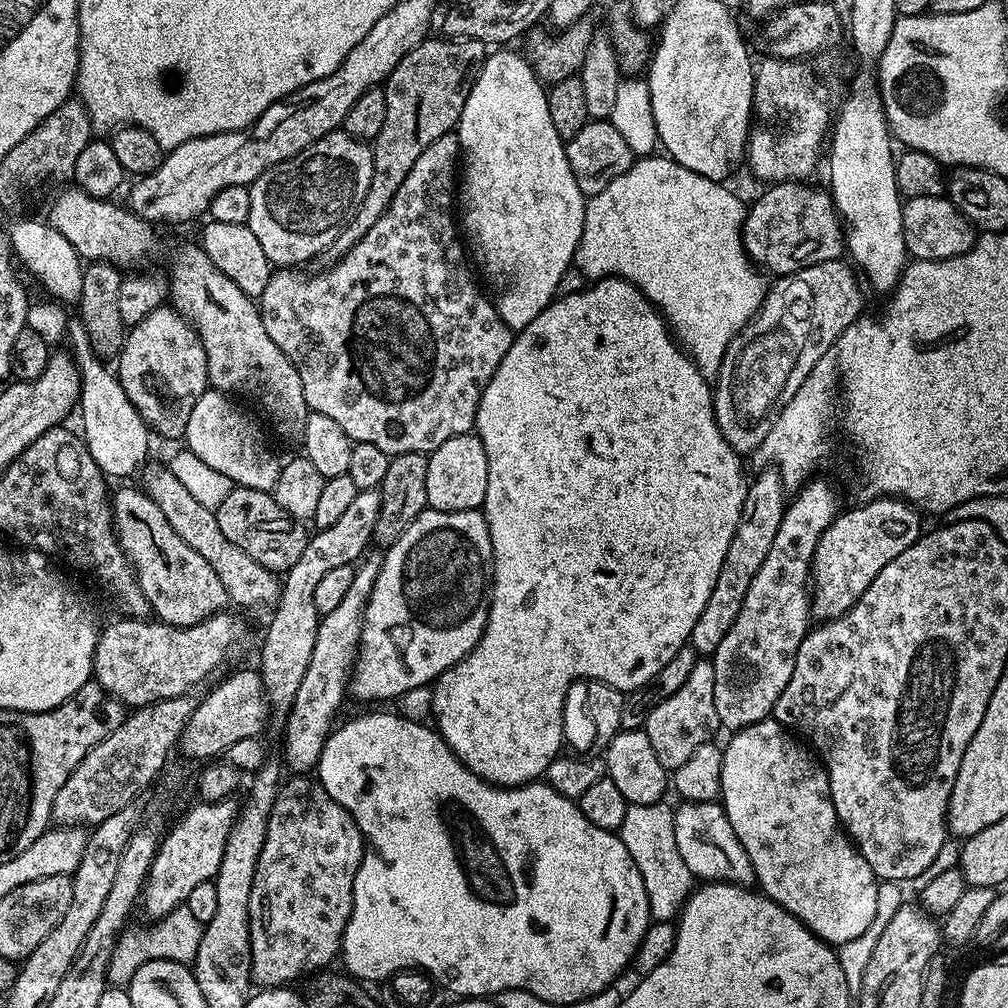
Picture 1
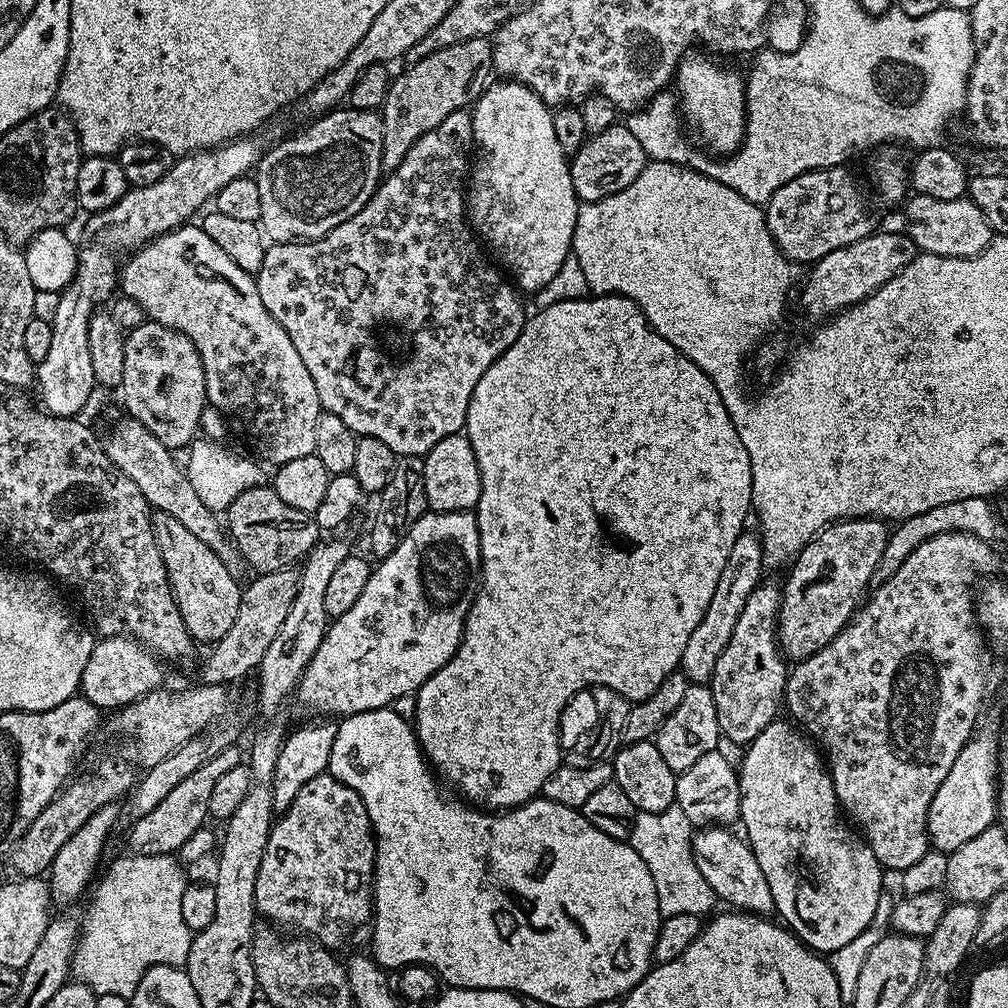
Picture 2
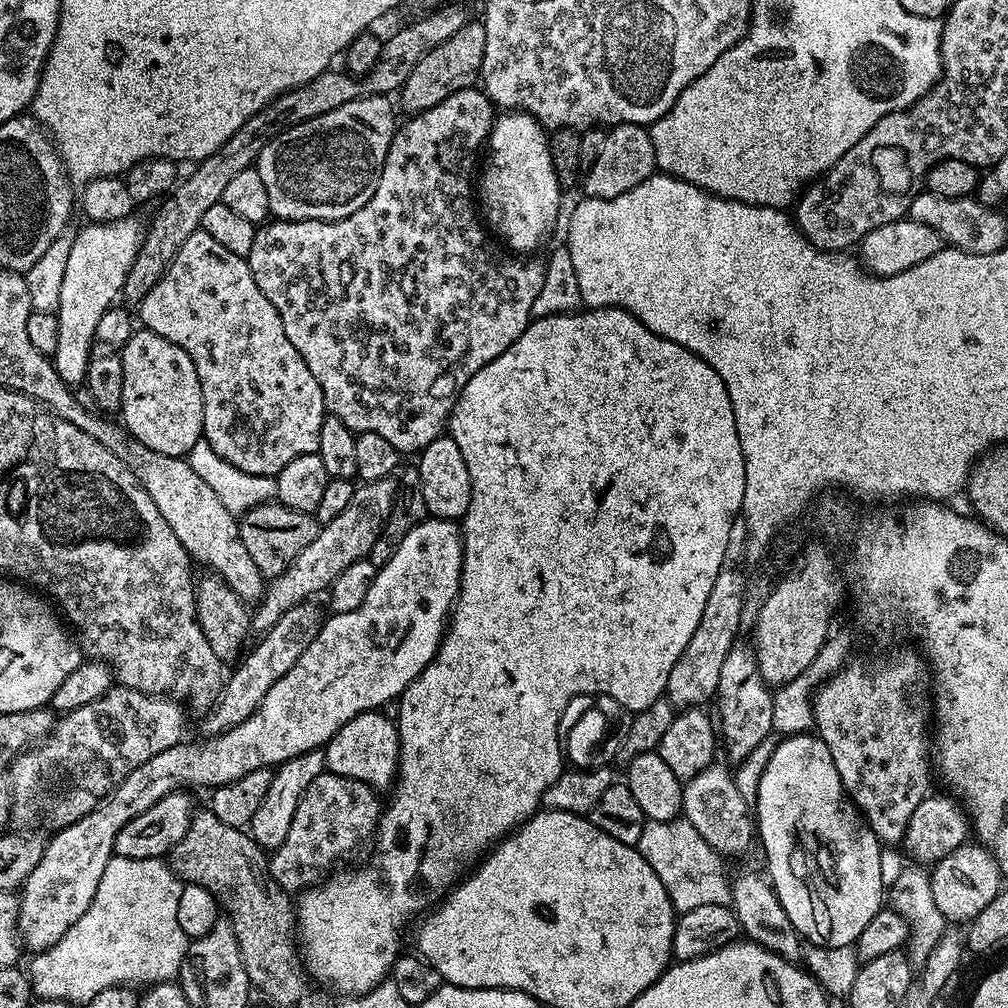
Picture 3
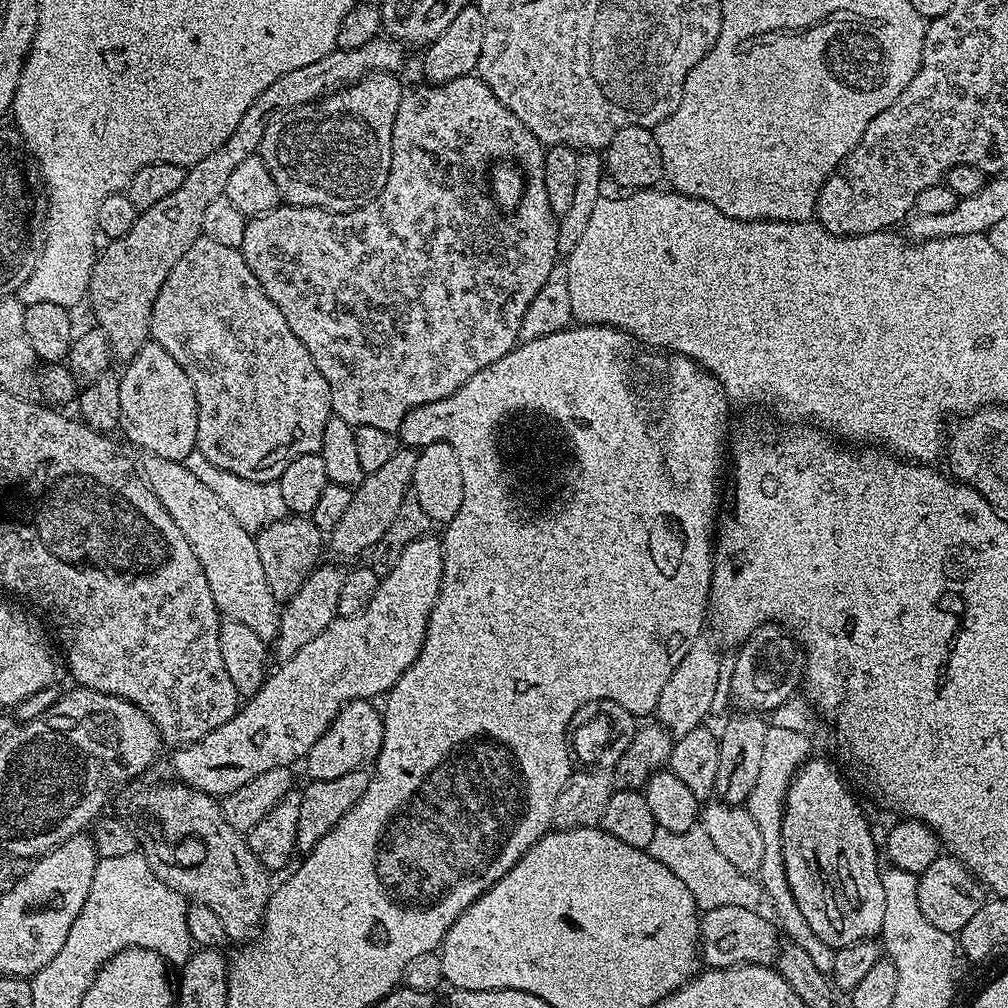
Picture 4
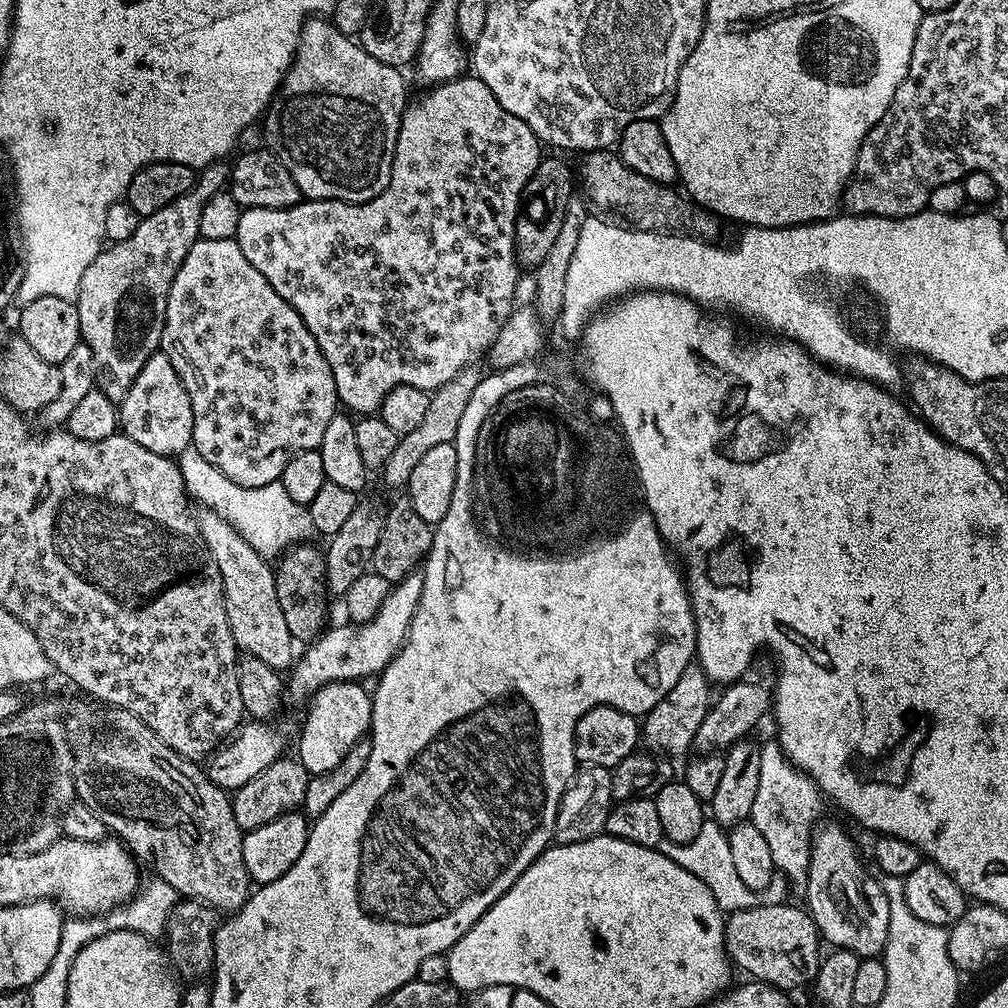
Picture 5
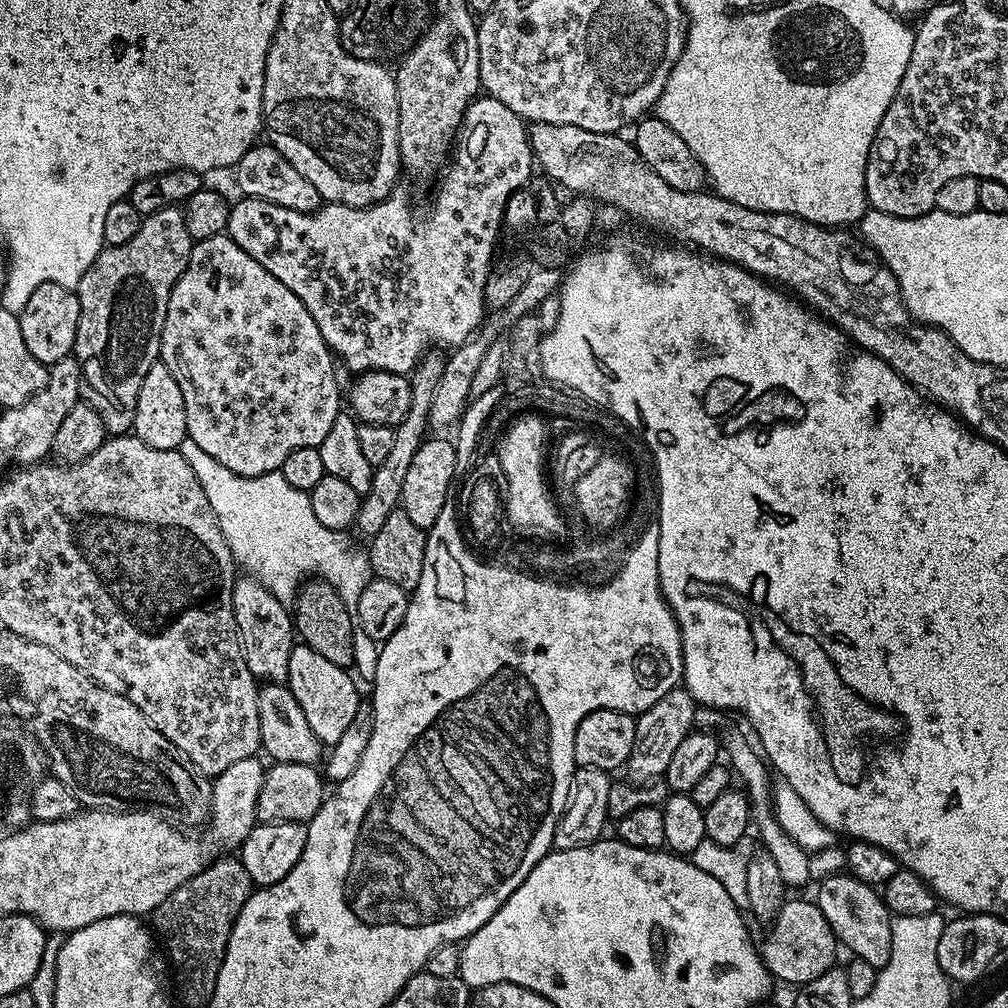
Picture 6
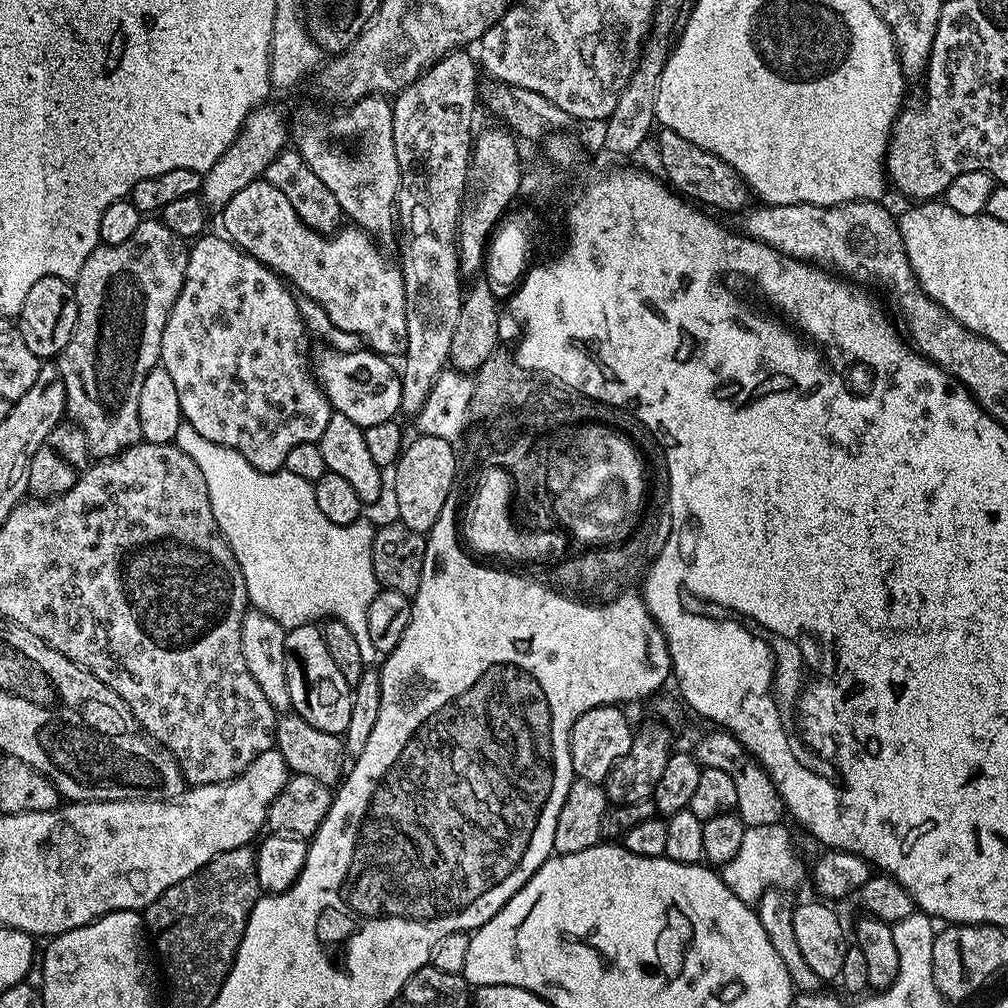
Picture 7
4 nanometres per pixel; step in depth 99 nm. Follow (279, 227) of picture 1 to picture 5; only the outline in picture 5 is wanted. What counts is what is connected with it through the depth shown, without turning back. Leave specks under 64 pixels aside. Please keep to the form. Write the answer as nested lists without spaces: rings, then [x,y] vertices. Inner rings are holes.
[[[309,18],[304,21],[304,28],[300,31],[300,41],[296,47],[296,55],[292,57],[292,65],[284,76],[284,83],[280,85],[275,96],[272,97],[263,117],[264,136],[268,139],[267,147],[276,153],[276,157],[290,170],[294,182],[298,186],[301,197],[310,200],[344,200],[348,204],[361,204],[386,190],[392,177],[392,159],[396,153],[396,139],[400,122],[410,95],[404,89],[405,73],[394,66],[386,66],[386,62],[378,62],[378,58],[370,58],[366,50],[361,48],[353,37],[342,34],[331,19]]]

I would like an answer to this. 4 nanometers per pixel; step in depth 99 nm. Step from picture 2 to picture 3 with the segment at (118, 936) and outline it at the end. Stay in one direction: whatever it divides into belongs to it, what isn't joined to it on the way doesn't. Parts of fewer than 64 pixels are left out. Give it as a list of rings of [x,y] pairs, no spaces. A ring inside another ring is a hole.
[[[113,855],[102,872],[101,881],[98,882],[98,889],[96,889],[94,899],[90,906],[87,907],[86,912],[74,922],[73,926],[70,926],[58,943],[43,952],[35,953],[31,957],[33,960],[30,966],[27,965],[26,971],[29,975],[33,995],[41,1000],[66,1001],[70,1006],[76,1006],[76,1004],[87,1006],[102,990],[121,986],[137,986],[136,984],[138,983],[146,986],[153,983],[169,983],[173,981],[180,973],[182,962],[188,953],[188,945],[190,943],[189,936],[185,934],[178,921],[178,901],[181,898],[182,888],[183,883],[180,878],[168,867],[163,859],[122,858],[121,856]]]

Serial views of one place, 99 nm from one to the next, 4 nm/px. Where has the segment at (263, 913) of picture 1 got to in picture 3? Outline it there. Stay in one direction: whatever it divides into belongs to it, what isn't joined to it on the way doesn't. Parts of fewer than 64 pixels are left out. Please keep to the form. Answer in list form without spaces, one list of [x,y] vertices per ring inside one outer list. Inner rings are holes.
[[[325,770],[306,786],[302,798],[298,802],[298,810],[294,810],[294,822],[290,822],[290,831],[286,833],[286,842],[271,853],[272,861],[267,861],[266,868],[273,884],[289,893],[299,894],[305,888],[319,885],[337,867],[335,865],[343,856],[348,856],[363,840],[371,841],[380,821],[382,800],[379,800],[377,789],[372,785],[355,780],[349,776],[339,776]]]

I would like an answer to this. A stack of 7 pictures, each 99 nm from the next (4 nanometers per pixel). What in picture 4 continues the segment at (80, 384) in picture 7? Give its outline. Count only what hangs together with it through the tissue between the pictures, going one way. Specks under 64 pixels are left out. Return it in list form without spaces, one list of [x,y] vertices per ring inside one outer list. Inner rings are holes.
[[[377,38],[366,42],[366,46],[358,50],[333,50],[328,56],[318,58],[318,62],[310,62],[310,66],[298,66],[298,70],[282,74],[282,78],[270,82],[270,86],[266,86],[266,90],[262,90],[262,94],[250,102],[250,110],[242,114],[238,126],[234,126],[234,134],[230,134],[230,138],[226,138],[218,150],[206,154],[206,158],[185,171],[182,186],[178,186],[174,194],[162,198],[162,202],[150,206],[150,210],[139,213],[134,226],[130,226],[130,234],[103,245],[93,263],[92,276],[87,281],[86,296],[88,300],[92,299],[95,327],[106,334],[117,361],[132,360],[140,347],[149,343],[152,330],[150,318],[158,290],[162,290],[166,278],[170,278],[170,270],[178,266],[178,258],[182,258],[182,254],[186,254],[186,250],[190,250],[190,246],[200,239],[202,214],[206,206],[210,206],[214,198],[223,196],[226,181],[233,170],[244,159],[259,153],[260,143],[270,122],[281,112],[289,112],[303,104],[313,104],[321,96],[339,92],[371,73],[399,73],[399,68],[404,64],[404,52],[405,45],[400,41]]]

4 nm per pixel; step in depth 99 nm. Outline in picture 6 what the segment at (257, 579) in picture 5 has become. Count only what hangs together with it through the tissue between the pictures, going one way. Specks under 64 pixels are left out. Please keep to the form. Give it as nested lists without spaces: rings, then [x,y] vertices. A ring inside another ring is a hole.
[[[251,578],[237,579],[232,585],[232,605],[250,674],[260,682],[287,685],[290,654],[294,647],[294,620],[289,609],[278,598],[274,598],[266,586]]]

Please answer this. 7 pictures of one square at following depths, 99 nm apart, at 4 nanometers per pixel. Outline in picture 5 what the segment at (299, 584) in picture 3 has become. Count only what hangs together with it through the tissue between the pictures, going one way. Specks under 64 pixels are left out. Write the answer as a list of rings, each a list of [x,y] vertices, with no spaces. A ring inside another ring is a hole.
[[[468,365],[458,372],[454,378],[442,386],[436,388],[428,399],[426,415],[422,418],[422,422],[412,431],[401,435],[398,446],[394,448],[390,458],[384,463],[384,467],[380,470],[384,482],[388,486],[394,488],[400,486],[405,487],[410,478],[410,474],[414,472],[414,468],[418,466],[418,461],[431,449],[431,447],[453,443],[456,438],[458,424],[462,420],[462,415],[468,412],[470,397],[477,389],[478,382],[482,379],[482,371],[479,365]]]

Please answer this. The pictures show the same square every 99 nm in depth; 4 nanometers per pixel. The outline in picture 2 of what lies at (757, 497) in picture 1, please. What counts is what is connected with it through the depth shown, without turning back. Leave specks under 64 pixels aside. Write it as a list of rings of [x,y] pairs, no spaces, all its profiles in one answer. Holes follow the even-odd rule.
[[[755,531],[741,532],[738,542],[734,542],[730,554],[726,557],[726,566],[718,578],[718,587],[710,598],[710,606],[706,606],[706,614],[698,626],[694,626],[694,634],[690,634],[690,642],[686,642],[686,650],[682,650],[679,671],[694,684],[708,684],[714,674],[714,666],[718,666],[718,658],[722,658],[722,650],[726,650],[726,642],[730,642],[730,634],[734,634],[734,625],[738,622],[738,614],[742,614],[742,606],[746,606],[746,598],[762,582],[760,572],[765,571],[762,558],[760,537]]]

